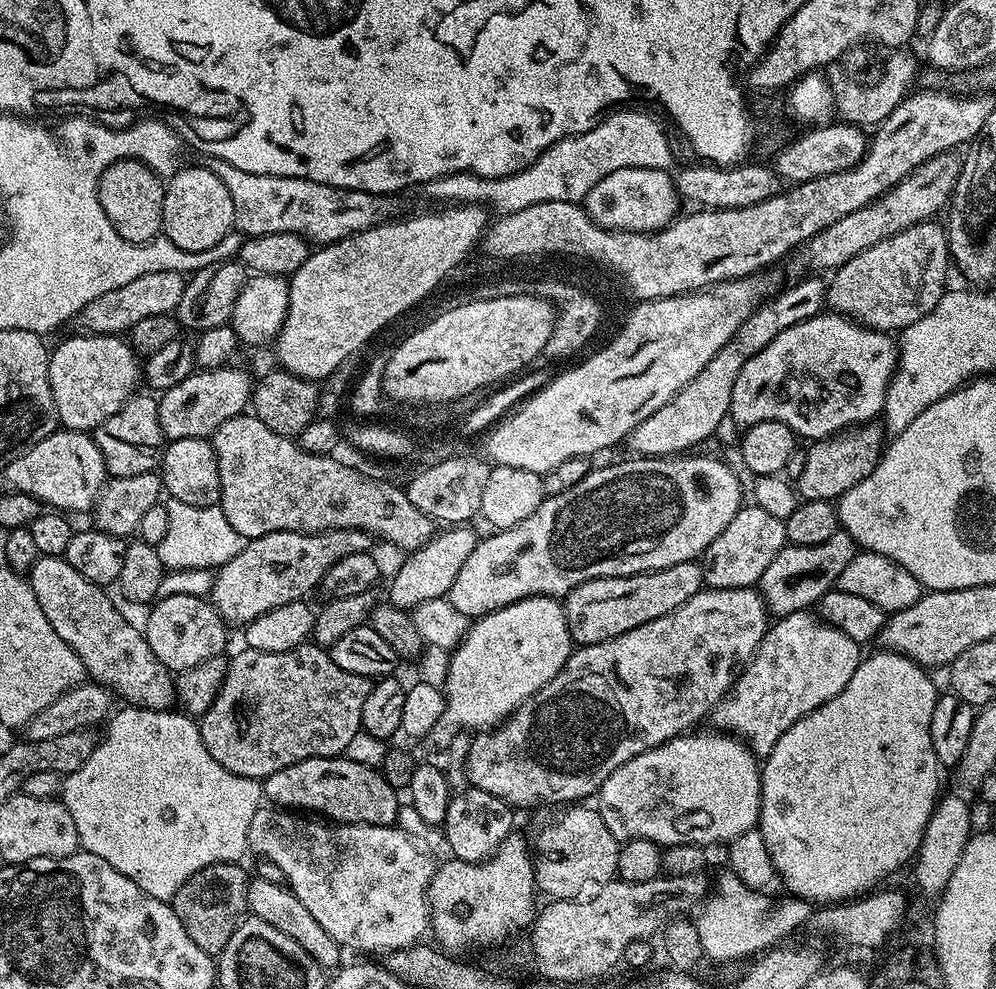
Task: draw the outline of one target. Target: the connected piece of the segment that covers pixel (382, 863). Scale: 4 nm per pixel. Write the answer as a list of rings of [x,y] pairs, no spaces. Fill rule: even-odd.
[[[261,806],[254,814],[250,848],[281,872],[279,875],[287,881],[294,895],[301,898],[332,896],[332,916],[320,914],[318,922],[341,949],[387,954],[402,952],[421,943],[430,928],[428,887],[432,881],[434,863],[412,840],[415,839],[409,833],[391,824],[337,824],[309,818],[292,810]]]

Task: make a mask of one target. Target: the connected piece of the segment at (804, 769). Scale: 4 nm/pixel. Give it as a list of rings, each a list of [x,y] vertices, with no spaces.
[[[876,650],[873,656],[865,655],[861,659],[858,670],[854,670],[854,678],[846,682],[846,690],[842,694],[834,694],[830,702],[810,710],[782,738],[778,738],[778,746],[770,750],[762,764],[760,773],[760,819],[758,831],[762,834],[762,842],[766,842],[766,850],[770,854],[770,862],[776,868],[776,875],[789,888],[793,897],[811,900],[816,906],[831,906],[841,902],[851,902],[883,885],[891,872],[896,872],[904,863],[915,857],[920,849],[926,826],[930,822],[933,810],[936,809],[938,797],[942,792],[940,772],[942,765],[934,754],[934,746],[930,742],[930,717],[934,715],[934,706],[938,693],[931,684],[929,673],[910,658],[900,656],[897,652]]]

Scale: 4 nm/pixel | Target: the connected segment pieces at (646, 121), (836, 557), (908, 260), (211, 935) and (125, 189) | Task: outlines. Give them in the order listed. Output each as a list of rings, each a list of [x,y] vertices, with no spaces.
[[[624,110],[605,115],[600,123],[582,134],[566,136],[557,144],[551,144],[533,164],[528,164],[521,172],[509,176],[479,176],[473,172],[455,172],[428,180],[422,185],[422,192],[432,200],[479,204],[487,206],[496,216],[505,216],[514,214],[514,210],[526,210],[526,206],[534,206],[538,202],[574,204],[583,201],[584,196],[590,194],[590,190],[594,190],[594,186],[598,186],[598,182],[602,182],[606,174],[614,174],[614,170],[671,169],[672,144],[668,141],[663,126],[644,112],[620,111]]]
[[[837,530],[818,546],[788,544],[777,554],[774,562],[770,562],[766,570],[762,570],[758,591],[764,600],[765,608],[773,617],[779,618],[819,605],[820,599],[836,588],[838,574],[846,570],[846,565],[855,558],[857,551],[858,545],[852,541],[850,534],[843,530]]]
[[[924,220],[920,224],[910,226],[882,242],[874,242],[862,254],[854,254],[850,262],[831,273],[832,281],[826,284],[826,304],[833,313],[845,316],[866,328],[874,331],[896,334],[906,326],[914,326],[918,318],[930,314],[934,306],[944,297],[950,272],[948,255],[948,233],[943,223],[936,224],[932,220]]]
[[[239,863],[211,864],[198,870],[174,894],[170,901],[178,922],[186,929],[186,934],[194,938],[197,946],[202,946],[209,954],[218,954],[230,942],[230,934],[249,915],[248,885],[250,876],[240,869]]]
[[[125,158],[112,163],[99,179],[99,202],[118,234],[128,242],[148,244],[163,231],[165,183],[152,168],[140,160]]]

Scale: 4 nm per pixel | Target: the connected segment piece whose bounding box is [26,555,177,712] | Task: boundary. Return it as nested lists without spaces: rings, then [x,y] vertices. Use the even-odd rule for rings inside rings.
[[[38,555],[26,579],[47,622],[74,650],[85,673],[95,683],[103,684],[119,699],[121,696],[128,700],[124,702],[137,708],[167,712],[177,703],[173,673],[154,658],[154,650],[150,650],[150,642],[146,642],[143,631],[116,609],[115,602],[104,593],[107,591],[101,585],[90,582],[90,578],[82,578],[63,556]]]

